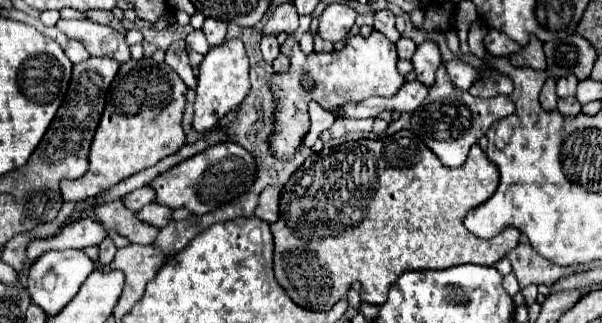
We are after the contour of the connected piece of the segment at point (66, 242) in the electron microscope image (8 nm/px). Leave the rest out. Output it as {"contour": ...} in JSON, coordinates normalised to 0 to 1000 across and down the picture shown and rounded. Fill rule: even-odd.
{"contour":[[[141,672],[128,690],[111,697],[108,709],[101,709],[95,728],[88,728],[81,740],[58,740],[45,765],[42,833],[32,839],[38,882],[42,882],[42,839],[48,833],[48,814],[55,802],[61,802],[61,789],[71,789],[75,777],[85,777],[85,771],[141,771],[151,759],[164,759],[174,734],[178,734],[178,709],[168,690],[161,690],[158,678]]]}

